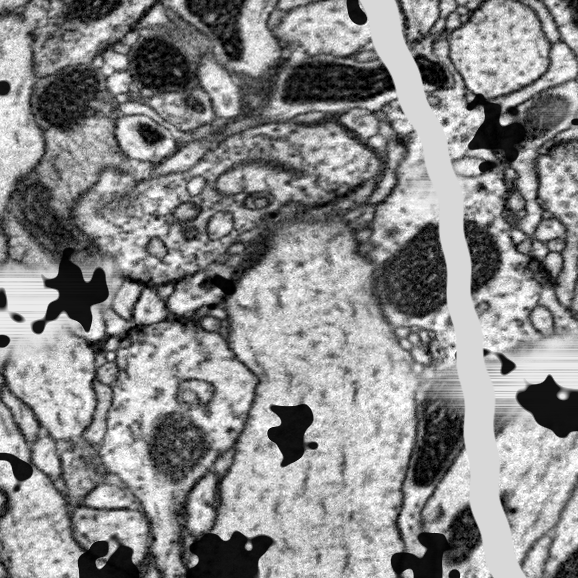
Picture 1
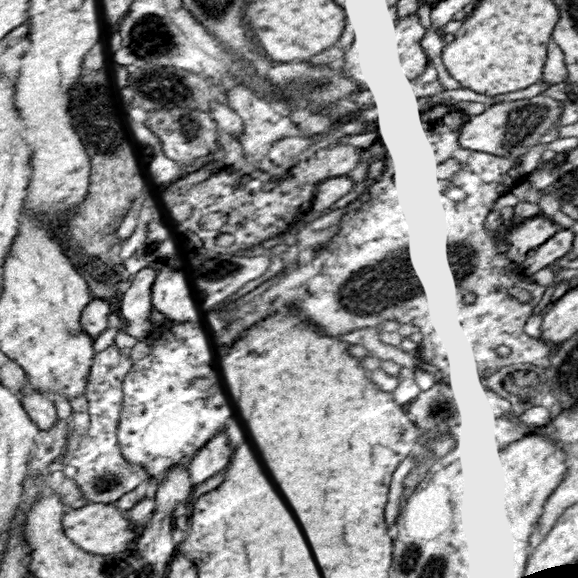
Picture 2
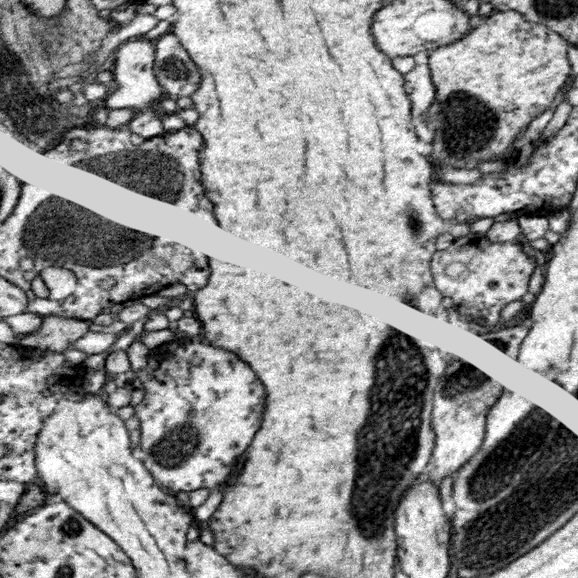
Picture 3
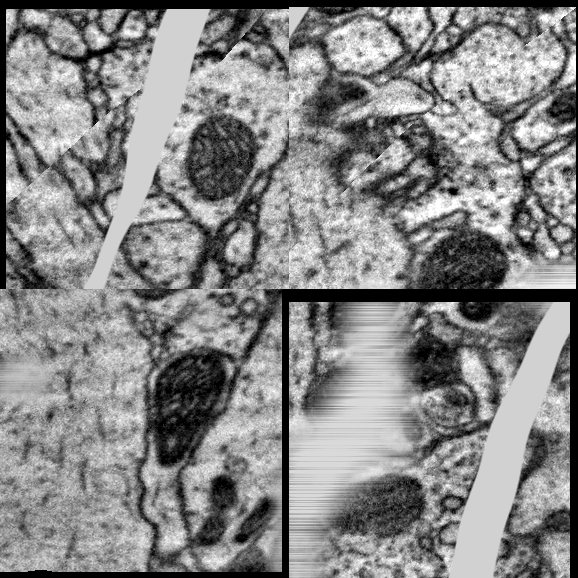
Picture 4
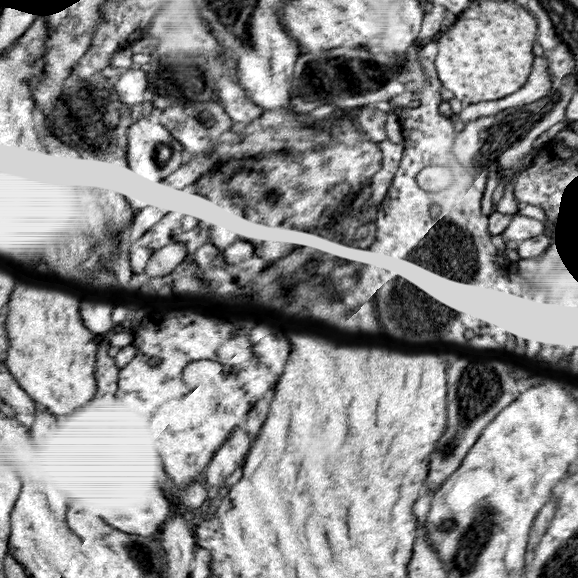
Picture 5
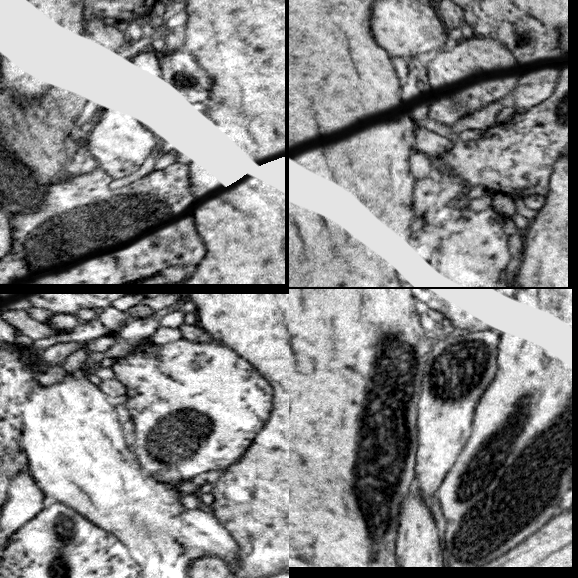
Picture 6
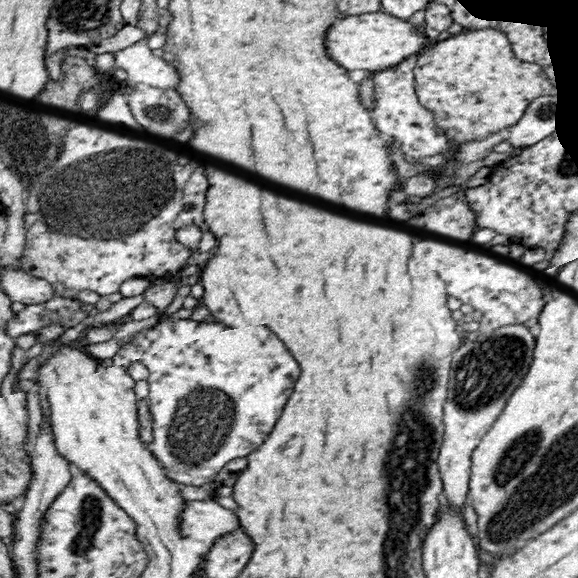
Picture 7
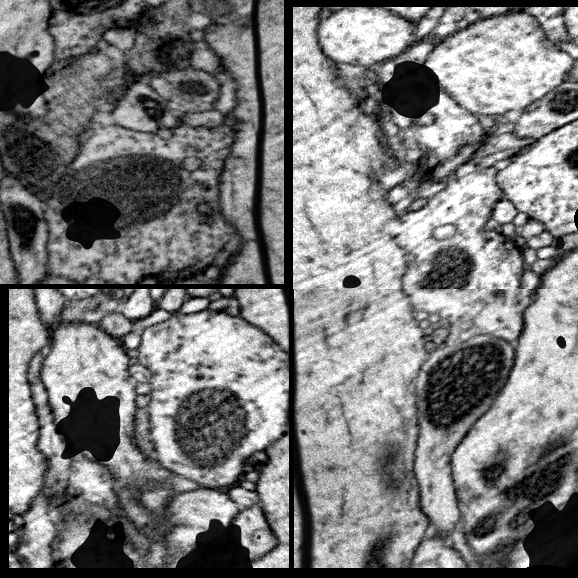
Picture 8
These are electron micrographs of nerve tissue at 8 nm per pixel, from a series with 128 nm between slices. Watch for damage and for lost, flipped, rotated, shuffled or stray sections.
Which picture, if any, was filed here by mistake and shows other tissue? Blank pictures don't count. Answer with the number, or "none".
none

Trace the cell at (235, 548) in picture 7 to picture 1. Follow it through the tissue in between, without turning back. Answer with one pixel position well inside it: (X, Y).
(201, 510)

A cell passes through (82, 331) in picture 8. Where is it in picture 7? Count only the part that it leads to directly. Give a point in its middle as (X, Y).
(95, 408)

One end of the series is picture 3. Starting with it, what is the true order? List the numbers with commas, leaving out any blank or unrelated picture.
3, 6, 7, 8, 4, 1, 5, 2

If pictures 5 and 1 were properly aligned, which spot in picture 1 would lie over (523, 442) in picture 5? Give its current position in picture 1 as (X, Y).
(527, 455)

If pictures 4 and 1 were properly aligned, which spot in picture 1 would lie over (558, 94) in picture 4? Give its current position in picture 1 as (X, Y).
(547, 92)

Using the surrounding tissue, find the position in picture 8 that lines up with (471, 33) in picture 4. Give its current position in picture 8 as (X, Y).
(484, 16)

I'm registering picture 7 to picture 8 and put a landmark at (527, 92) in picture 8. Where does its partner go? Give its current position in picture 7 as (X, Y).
(501, 106)

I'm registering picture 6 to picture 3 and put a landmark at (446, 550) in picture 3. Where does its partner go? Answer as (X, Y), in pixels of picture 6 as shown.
(437, 543)

